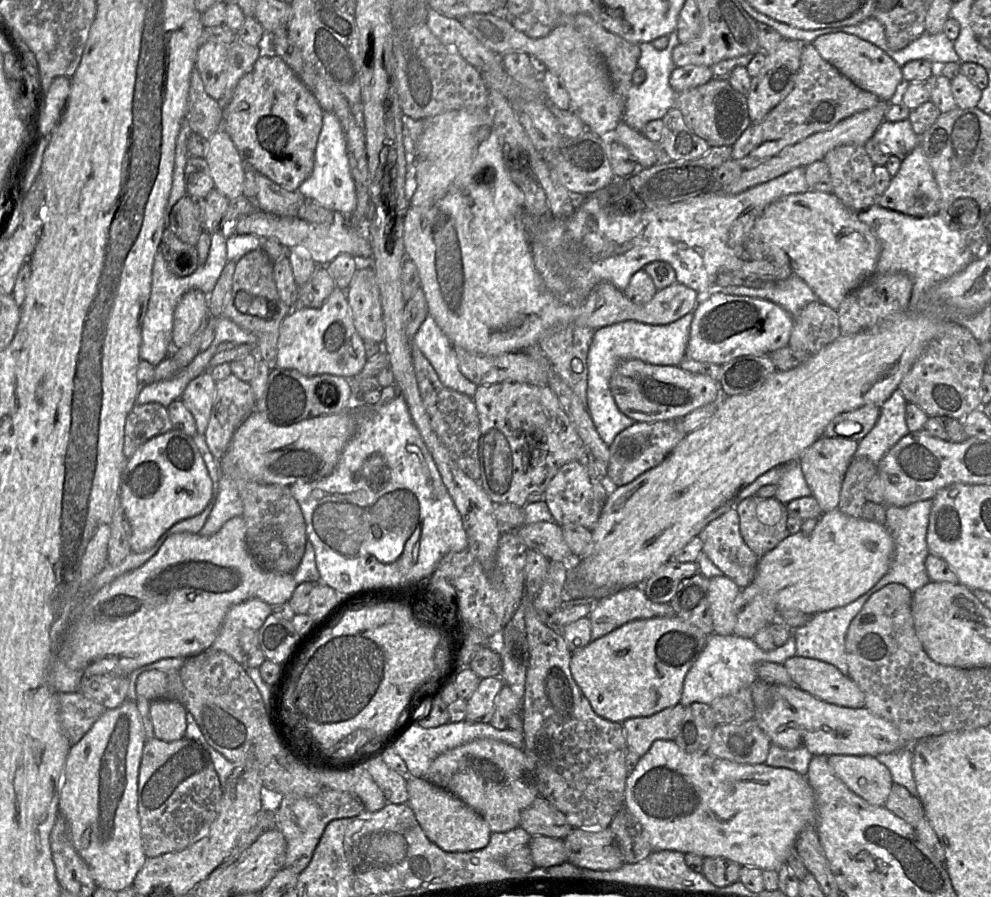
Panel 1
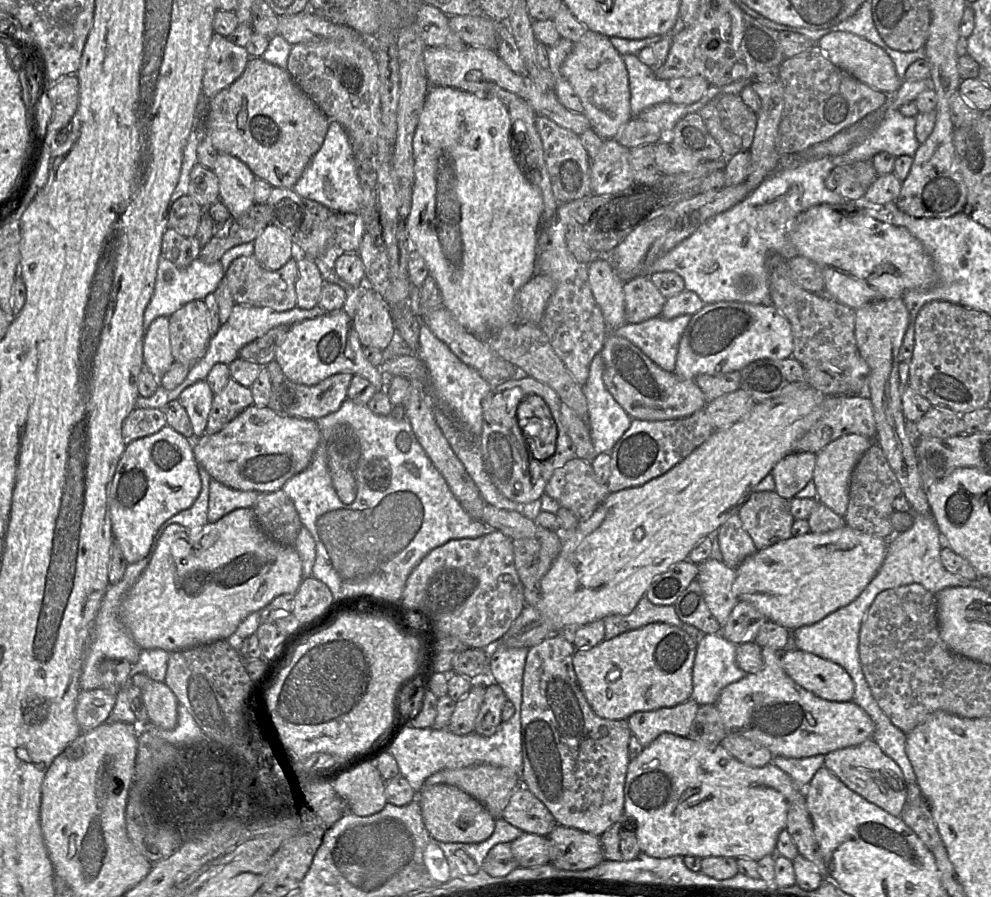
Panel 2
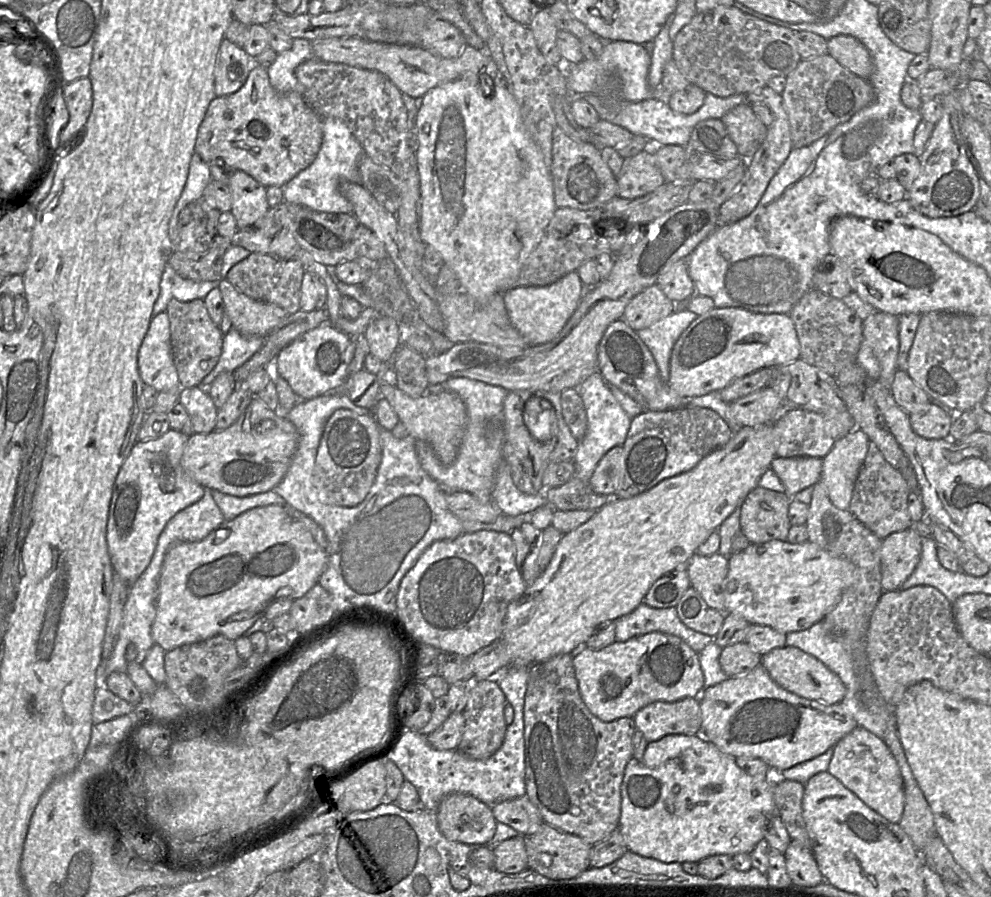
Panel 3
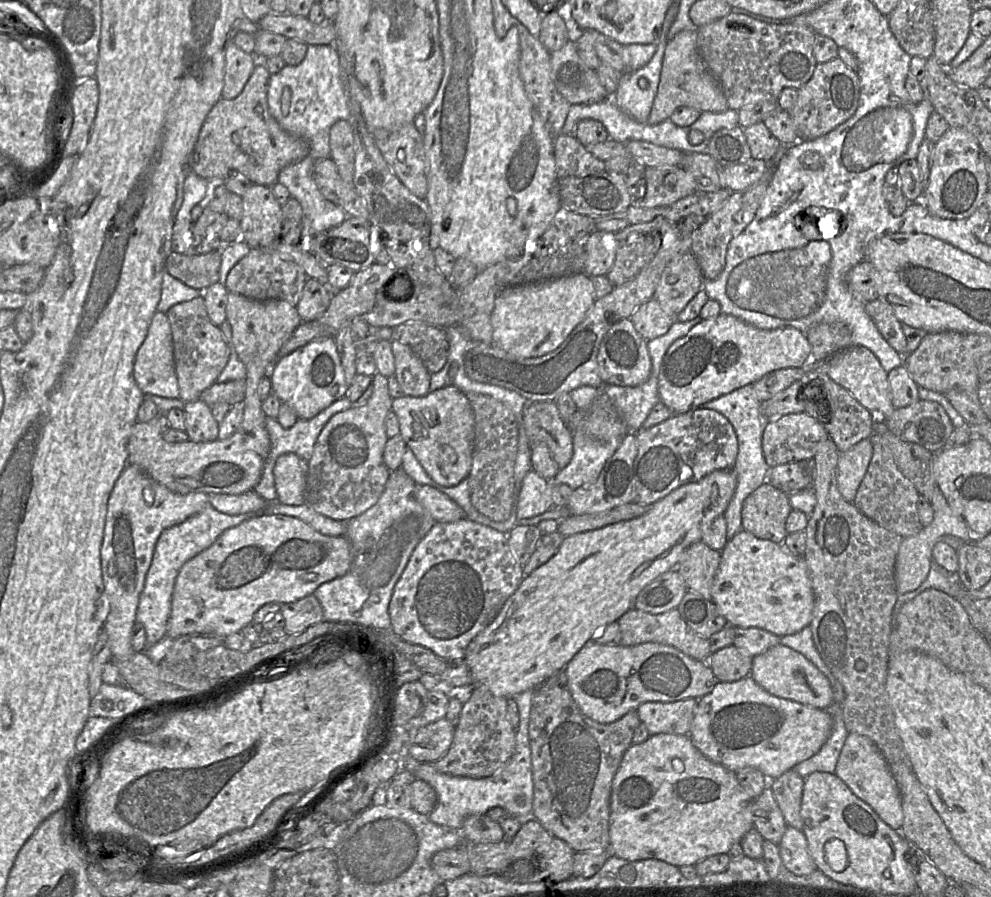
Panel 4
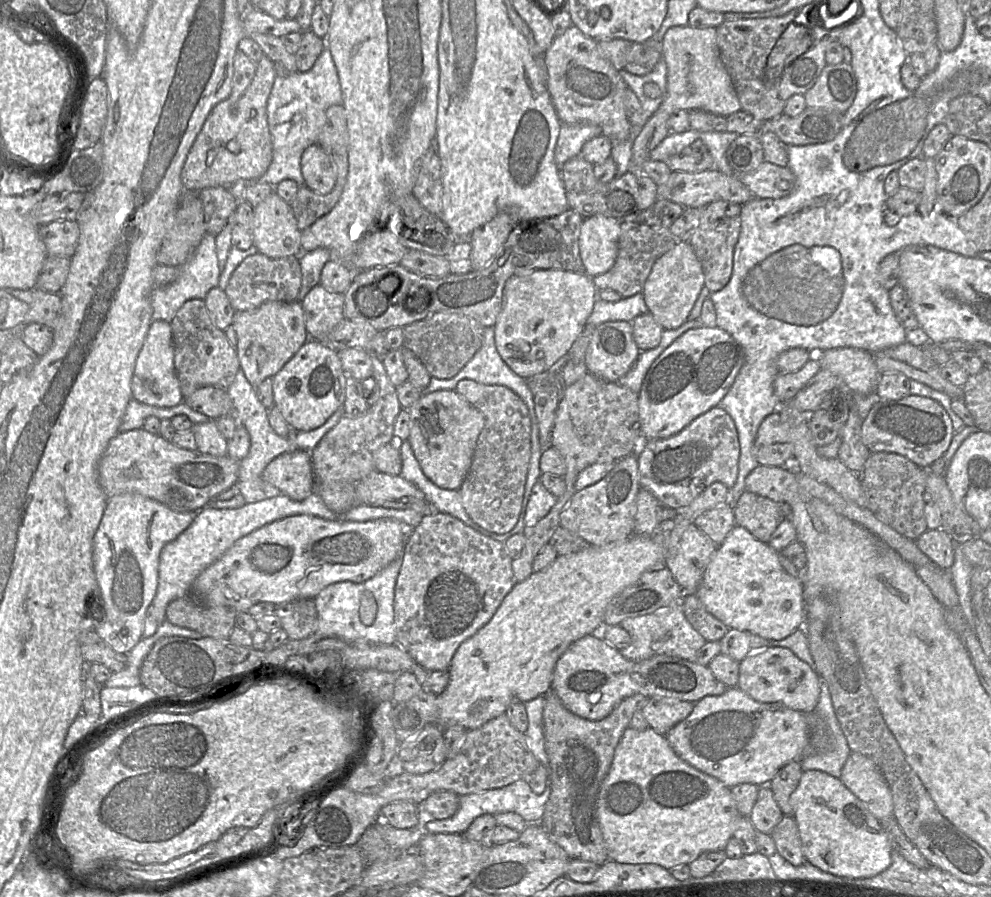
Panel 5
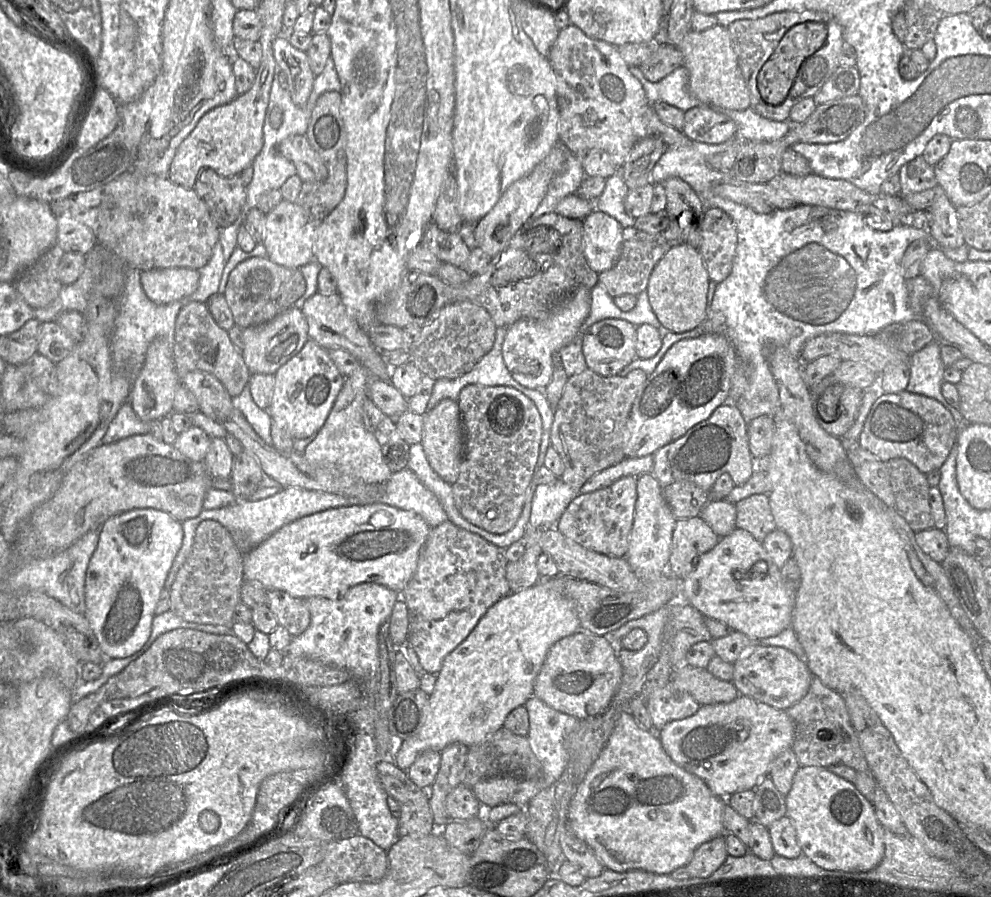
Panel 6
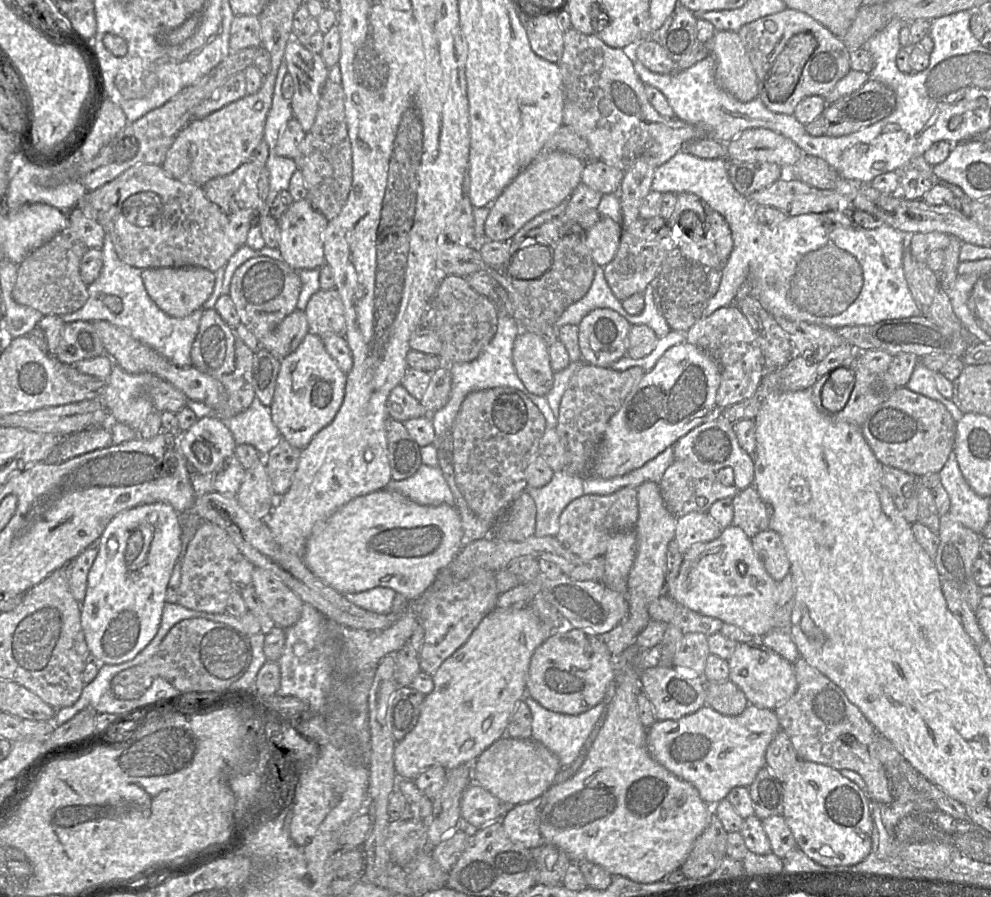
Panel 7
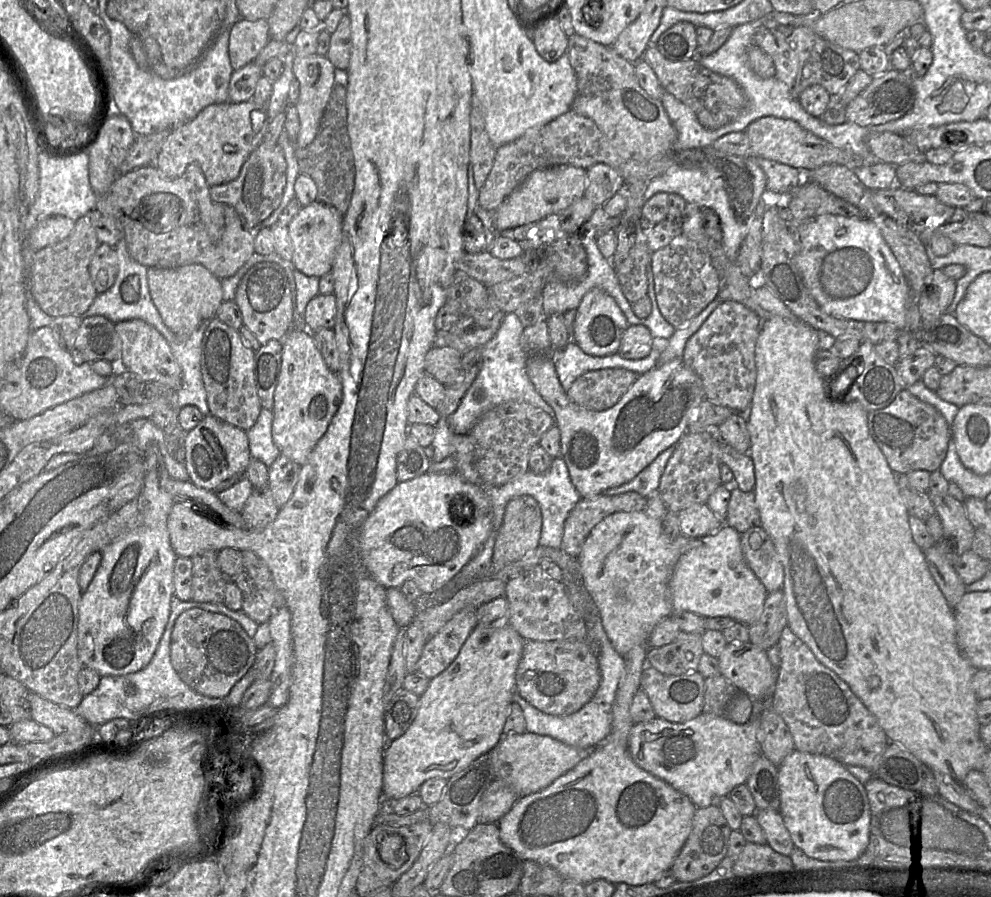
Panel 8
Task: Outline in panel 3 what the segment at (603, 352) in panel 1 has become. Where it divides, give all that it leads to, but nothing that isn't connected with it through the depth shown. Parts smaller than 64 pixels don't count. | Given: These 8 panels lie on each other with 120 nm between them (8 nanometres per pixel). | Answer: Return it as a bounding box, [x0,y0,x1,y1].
[555,309,697,496]

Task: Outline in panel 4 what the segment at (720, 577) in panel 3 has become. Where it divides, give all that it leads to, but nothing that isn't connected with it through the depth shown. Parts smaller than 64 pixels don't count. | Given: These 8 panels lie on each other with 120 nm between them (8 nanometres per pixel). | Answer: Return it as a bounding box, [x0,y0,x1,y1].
[676,540,721,600]

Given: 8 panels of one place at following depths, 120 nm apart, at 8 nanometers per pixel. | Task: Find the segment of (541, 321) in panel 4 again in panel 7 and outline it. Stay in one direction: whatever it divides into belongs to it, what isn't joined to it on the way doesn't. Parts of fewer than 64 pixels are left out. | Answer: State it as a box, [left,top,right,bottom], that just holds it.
[512,331,554,397]

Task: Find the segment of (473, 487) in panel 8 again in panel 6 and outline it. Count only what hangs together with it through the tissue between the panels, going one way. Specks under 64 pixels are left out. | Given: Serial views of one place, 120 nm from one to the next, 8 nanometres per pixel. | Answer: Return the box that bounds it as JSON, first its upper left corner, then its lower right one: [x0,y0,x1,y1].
[243,502,430,600]

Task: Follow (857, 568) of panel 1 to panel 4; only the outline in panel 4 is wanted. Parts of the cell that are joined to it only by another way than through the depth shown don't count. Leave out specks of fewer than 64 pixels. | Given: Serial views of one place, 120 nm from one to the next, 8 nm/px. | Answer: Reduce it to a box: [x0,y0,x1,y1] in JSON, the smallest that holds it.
[711,529,814,637]

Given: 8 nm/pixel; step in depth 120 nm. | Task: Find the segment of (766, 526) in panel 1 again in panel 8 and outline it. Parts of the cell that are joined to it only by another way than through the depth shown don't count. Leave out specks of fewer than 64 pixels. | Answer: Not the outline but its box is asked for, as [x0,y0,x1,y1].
[726,488,761,534]

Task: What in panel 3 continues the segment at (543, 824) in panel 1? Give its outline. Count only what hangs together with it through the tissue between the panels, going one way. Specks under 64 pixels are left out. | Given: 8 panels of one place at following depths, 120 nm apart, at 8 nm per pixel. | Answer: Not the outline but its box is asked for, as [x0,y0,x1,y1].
[491,796,543,835]

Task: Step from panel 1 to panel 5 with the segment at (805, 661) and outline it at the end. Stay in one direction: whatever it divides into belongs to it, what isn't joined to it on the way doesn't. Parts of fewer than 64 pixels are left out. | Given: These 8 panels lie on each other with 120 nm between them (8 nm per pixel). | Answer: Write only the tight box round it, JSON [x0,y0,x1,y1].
[739,646,821,714]

